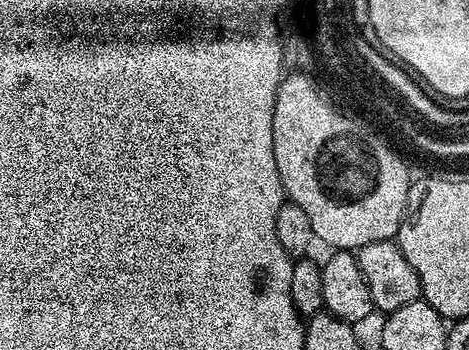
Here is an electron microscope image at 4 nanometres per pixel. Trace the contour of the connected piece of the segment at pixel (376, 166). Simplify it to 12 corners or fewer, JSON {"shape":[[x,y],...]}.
{"shape":[[304,72],[274,164],[333,251],[400,231],[408,166]]}

